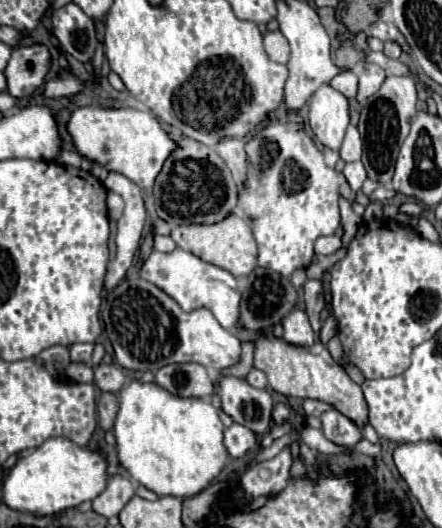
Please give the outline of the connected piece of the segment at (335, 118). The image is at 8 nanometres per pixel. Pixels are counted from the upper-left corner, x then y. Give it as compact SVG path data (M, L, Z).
M323 84L309 100L309 126L325 148L339 150L345 128L349 126L347 98Z

